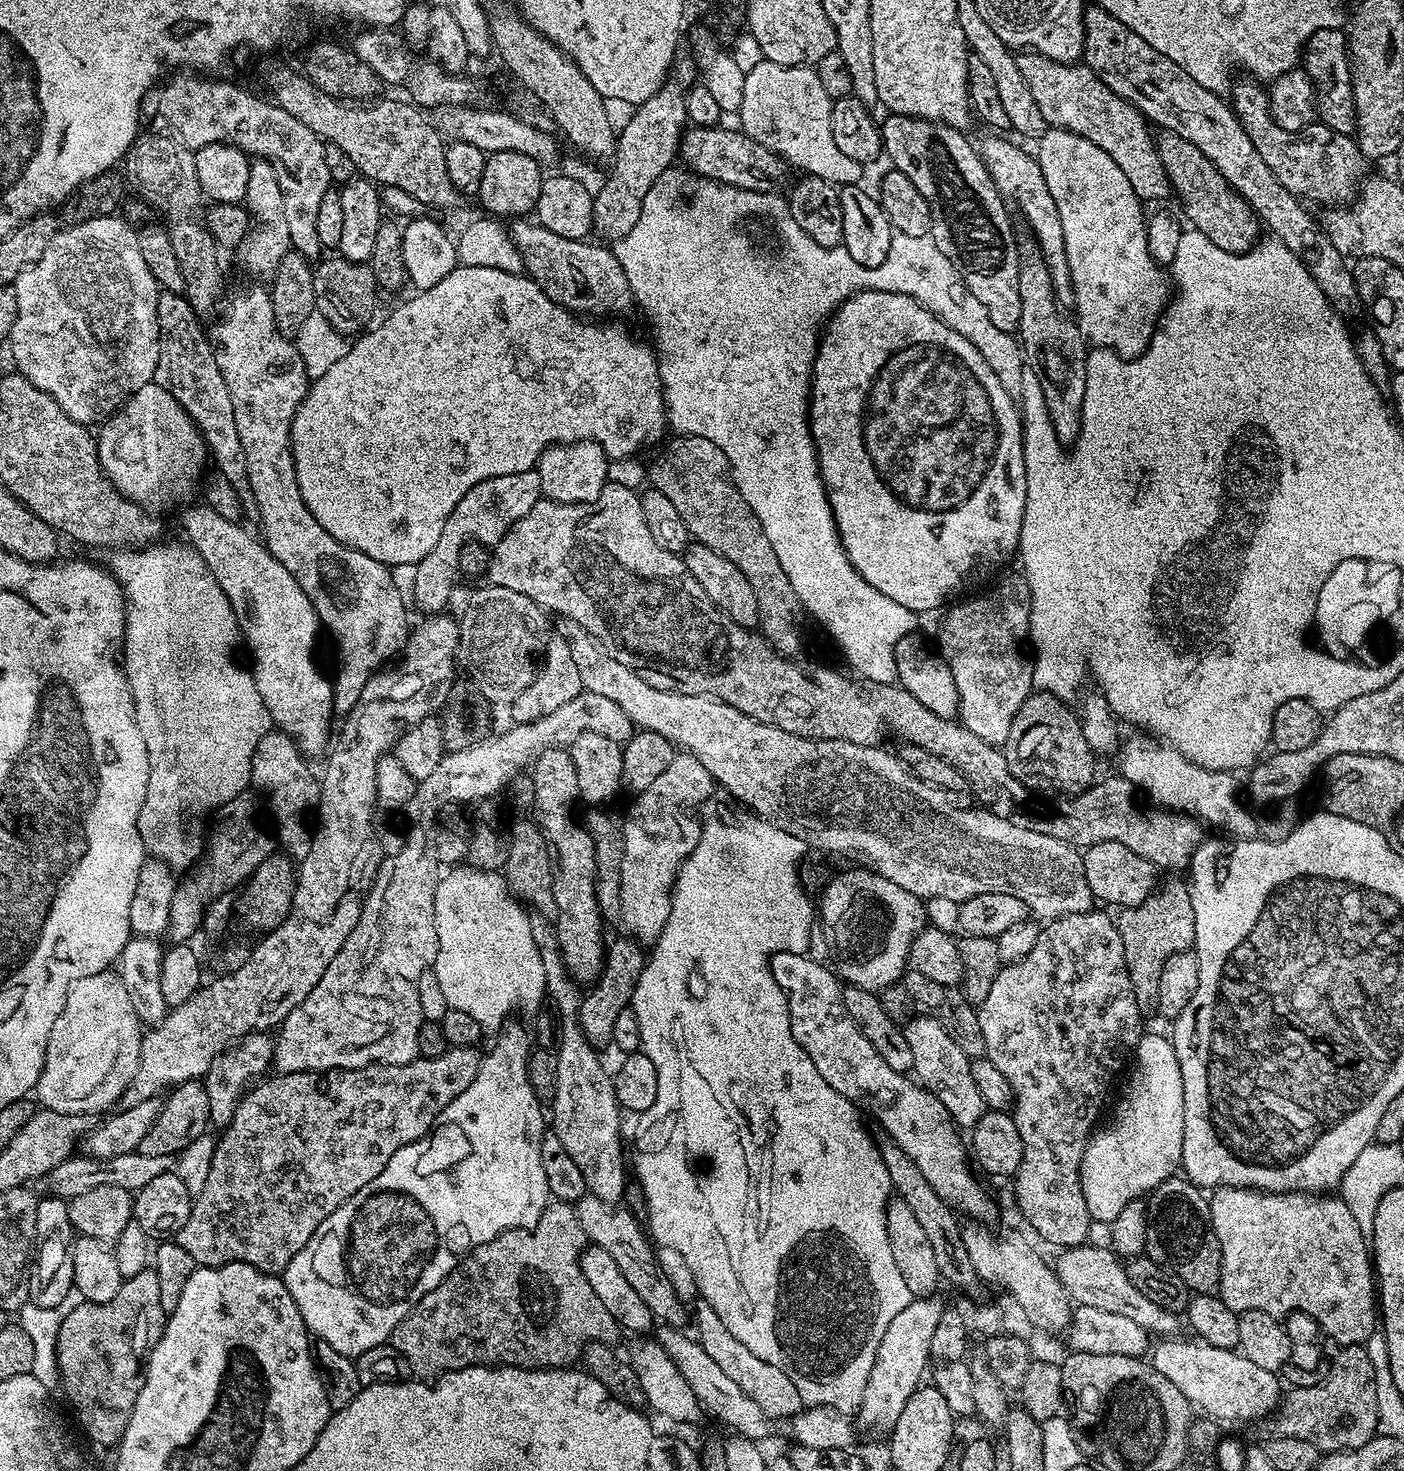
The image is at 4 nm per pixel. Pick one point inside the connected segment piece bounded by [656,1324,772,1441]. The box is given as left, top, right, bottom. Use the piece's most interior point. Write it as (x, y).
(717, 1393)

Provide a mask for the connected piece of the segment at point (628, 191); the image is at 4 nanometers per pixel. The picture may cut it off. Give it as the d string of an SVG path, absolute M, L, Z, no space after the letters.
M668 91L655 92L646 103L639 105L633 111L636 113L625 122L624 129L619 129L614 155L610 160L612 177L600 189L595 189L592 198L592 226L595 235L615 237L617 234L628 232L630 226L638 222L638 214L642 210L642 202L646 194L650 194L650 186L654 186L654 182L658 182L658 178L673 167L672 159L674 161L677 159L680 142L686 131L688 114L685 108L685 97Z

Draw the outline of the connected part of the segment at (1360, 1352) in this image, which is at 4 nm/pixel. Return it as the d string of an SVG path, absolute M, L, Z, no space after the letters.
M1359 1344L1343 1345L1338 1351L1312 1392L1304 1387L1304 1396L1300 1396L1300 1408L1304 1408L1304 1412L1288 1412L1288 1416L1278 1422L1281 1431L1310 1442L1322 1454L1357 1449L1377 1433L1377 1386L1372 1359Z

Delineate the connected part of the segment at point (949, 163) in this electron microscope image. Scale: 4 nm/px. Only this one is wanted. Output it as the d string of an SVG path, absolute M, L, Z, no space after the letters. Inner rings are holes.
M885 115L884 125L879 125L878 136L882 141L882 152L892 159L891 167L895 171L906 174L914 186L918 186L918 194L926 198L932 215L932 241L954 262L954 270L962 274L970 294L986 306L986 314L990 314L990 322L998 326L998 330L1015 333L1020 327L1022 318L1022 294L1018 294L1018 274L1022 267L1022 255L1016 249L1016 236L1012 233L1012 220L1008 217L1009 205L994 186L986 166L982 162L975 143L964 137L965 133L958 128L951 128L937 120L927 120L921 116Z

